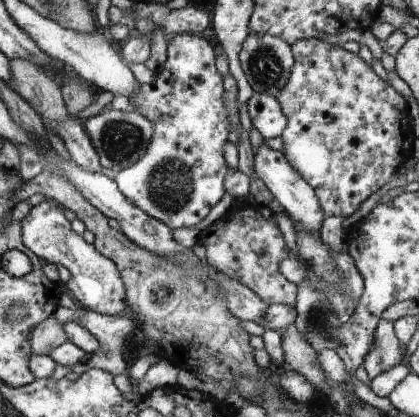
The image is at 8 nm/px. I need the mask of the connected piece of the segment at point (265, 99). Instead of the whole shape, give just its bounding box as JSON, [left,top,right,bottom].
[248,92,289,140]

